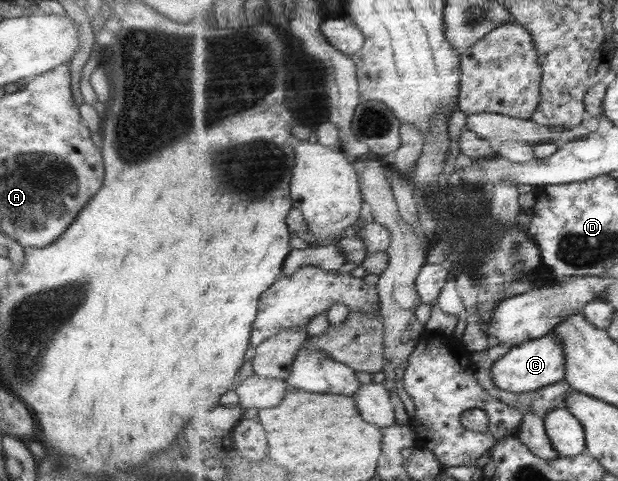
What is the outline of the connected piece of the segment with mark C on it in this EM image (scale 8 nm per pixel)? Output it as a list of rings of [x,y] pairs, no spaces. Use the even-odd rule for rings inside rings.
[[[552,333],[537,340],[512,346],[506,355],[496,360],[491,367],[491,379],[493,384],[510,393],[537,392],[547,385],[562,382],[567,375],[565,364],[565,349],[562,349],[561,341]]]

